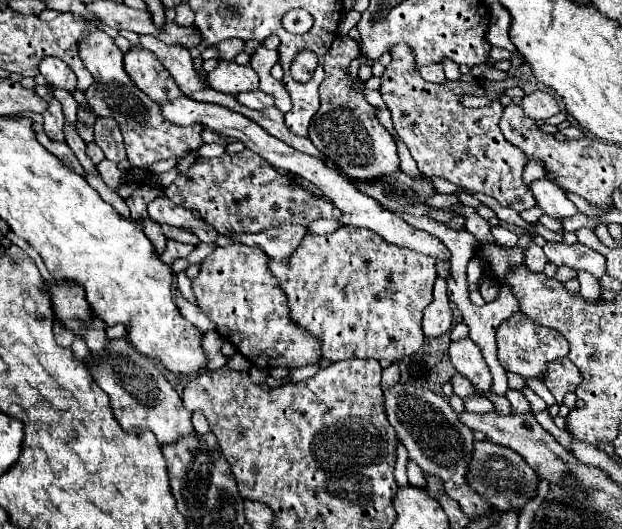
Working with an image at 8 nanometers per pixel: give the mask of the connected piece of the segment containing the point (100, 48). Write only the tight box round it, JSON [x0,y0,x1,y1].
[79,24,205,168]

